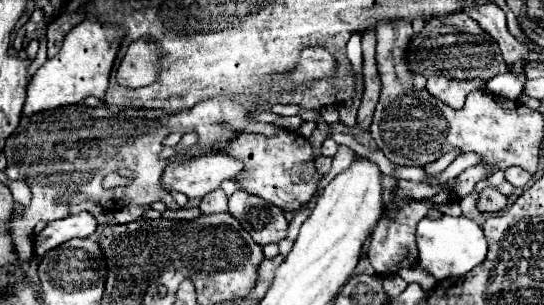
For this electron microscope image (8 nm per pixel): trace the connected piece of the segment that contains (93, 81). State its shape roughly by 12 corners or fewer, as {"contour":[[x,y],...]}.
{"contour":[[93,16],[31,78],[23,116],[103,100],[123,28]]}

